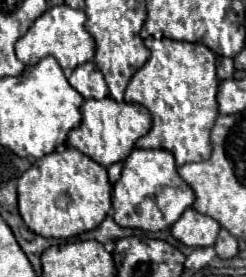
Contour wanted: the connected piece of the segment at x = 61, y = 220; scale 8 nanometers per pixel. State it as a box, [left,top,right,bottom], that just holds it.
[17,147,111,239]

